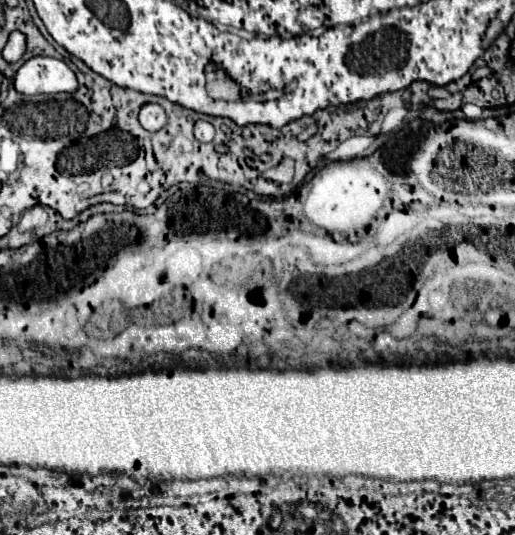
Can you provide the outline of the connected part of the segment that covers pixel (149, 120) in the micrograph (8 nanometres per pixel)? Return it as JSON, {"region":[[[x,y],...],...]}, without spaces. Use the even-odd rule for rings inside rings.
{"region":[[[144,105],[140,111],[140,123],[148,131],[158,131],[168,123],[168,117],[160,105]]]}

